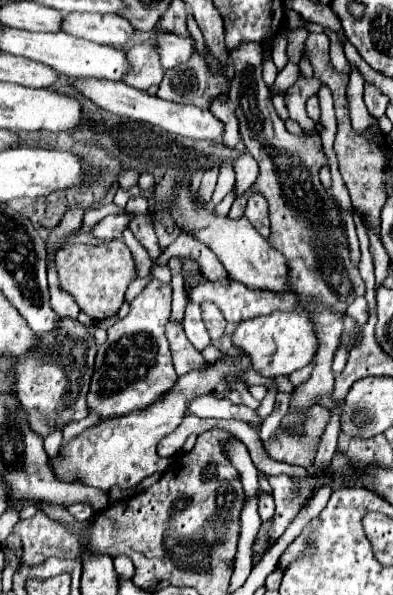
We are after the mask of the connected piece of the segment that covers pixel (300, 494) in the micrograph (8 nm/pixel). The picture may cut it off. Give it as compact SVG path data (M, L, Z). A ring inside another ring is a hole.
M281 474L281 476L265 476L271 490L273 490L273 498L275 498L275 528L271 530L271 536L277 540L285 528L291 524L291 520L297 516L297 512L303 506L303 500L307 500L307 496L311 494L311 478L305 482L305 486L295 488L293 482L289 480L289 476Z

